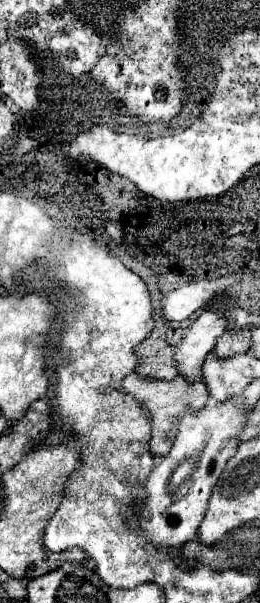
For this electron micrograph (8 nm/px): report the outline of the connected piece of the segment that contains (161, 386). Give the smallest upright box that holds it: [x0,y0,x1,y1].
[119,374,209,458]

